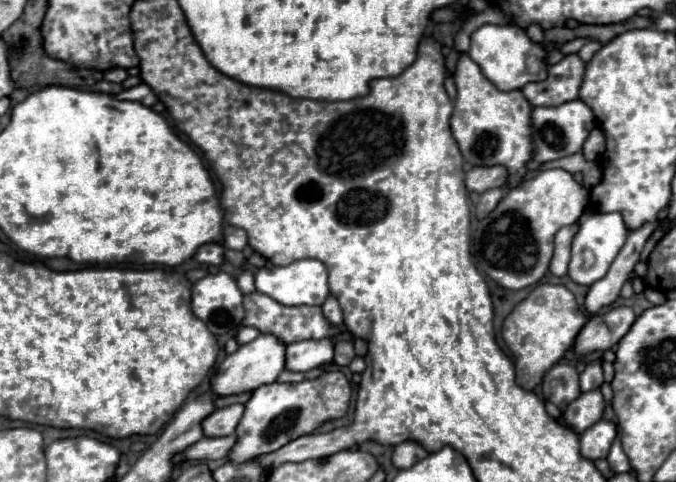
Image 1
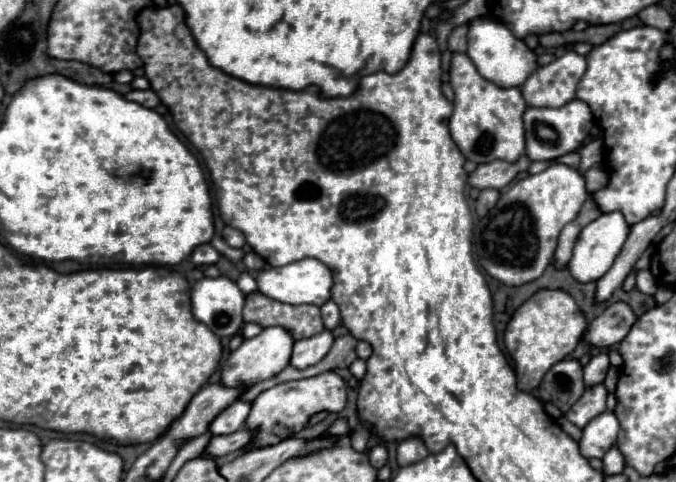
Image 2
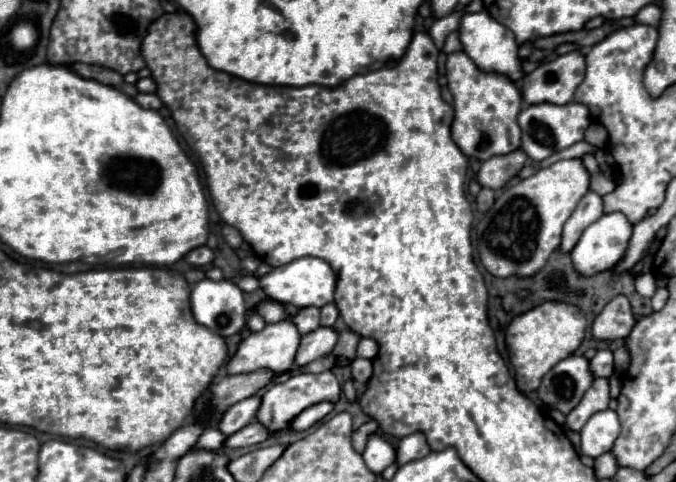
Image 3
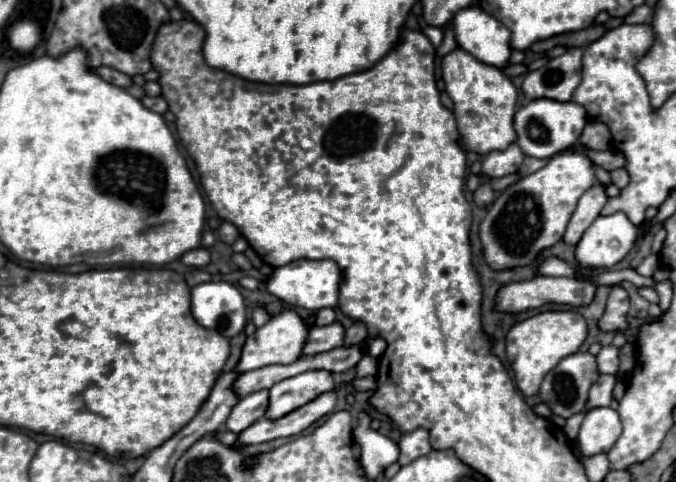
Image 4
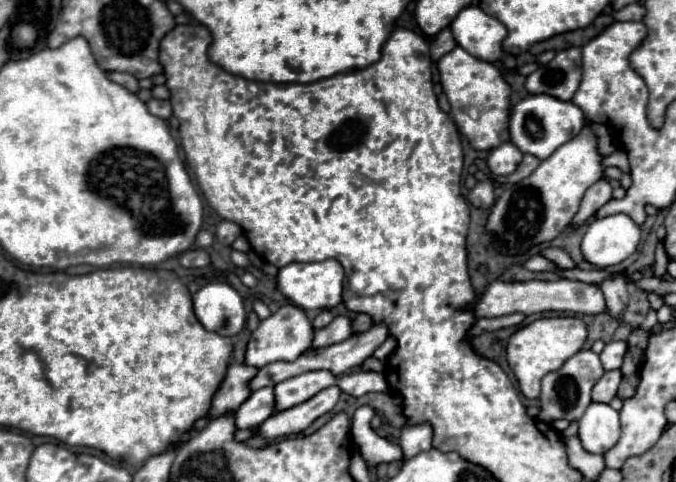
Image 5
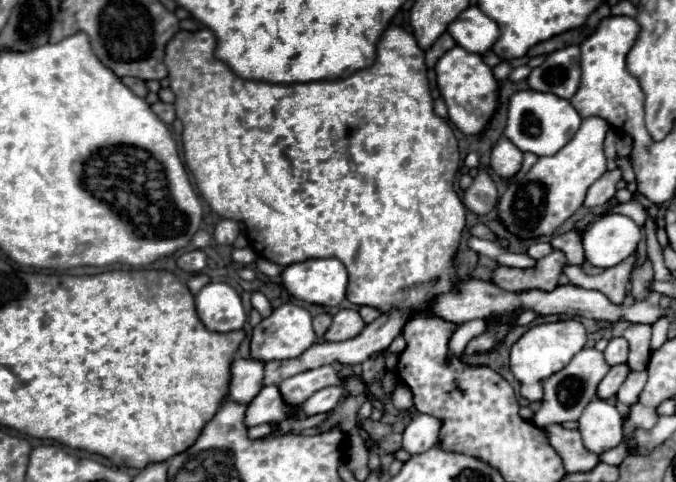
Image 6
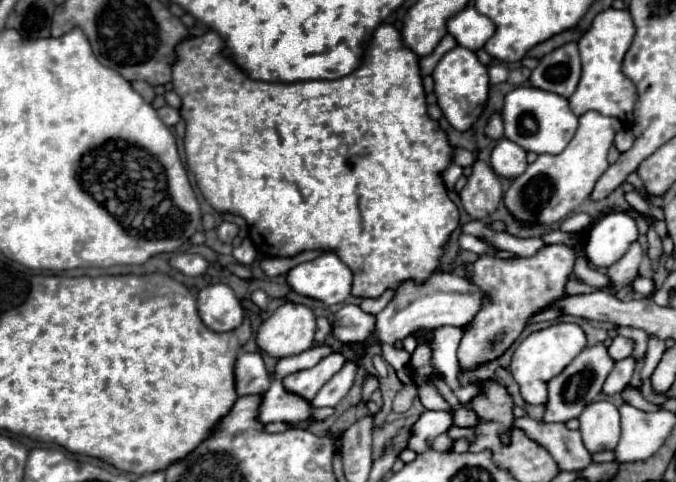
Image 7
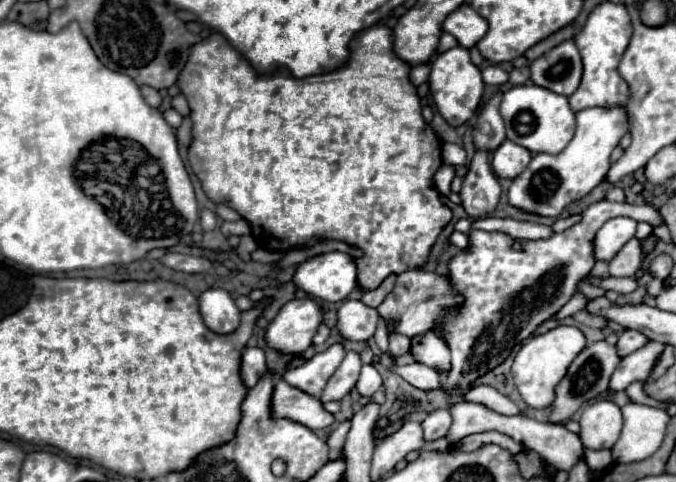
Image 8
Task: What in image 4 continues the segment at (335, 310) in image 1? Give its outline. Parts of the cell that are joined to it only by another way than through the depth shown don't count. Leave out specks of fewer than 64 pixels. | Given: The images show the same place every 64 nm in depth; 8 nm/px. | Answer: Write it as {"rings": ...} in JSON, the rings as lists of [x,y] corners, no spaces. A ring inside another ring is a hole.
{"rings":[[[322,308],[316,312],[316,326],[328,326],[336,320],[336,312],[334,308]]]}

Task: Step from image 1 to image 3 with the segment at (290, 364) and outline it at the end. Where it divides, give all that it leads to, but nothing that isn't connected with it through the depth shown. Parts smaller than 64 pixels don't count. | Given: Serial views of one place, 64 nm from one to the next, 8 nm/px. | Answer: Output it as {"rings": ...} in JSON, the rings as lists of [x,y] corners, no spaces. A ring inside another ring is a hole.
{"rings":[[[326,326],[302,336],[294,364],[296,366],[306,366],[306,364],[322,358],[324,354],[328,354],[334,348],[336,340],[338,340],[336,330],[334,328],[326,328]]]}

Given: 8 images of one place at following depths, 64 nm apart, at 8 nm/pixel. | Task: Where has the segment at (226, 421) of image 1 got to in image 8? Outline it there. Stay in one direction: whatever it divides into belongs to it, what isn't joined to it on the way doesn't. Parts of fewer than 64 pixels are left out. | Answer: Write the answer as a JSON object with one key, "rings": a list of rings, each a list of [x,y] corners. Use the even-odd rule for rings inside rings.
{"rings":[[[278,380],[274,384],[270,412],[272,418],[290,418],[298,424],[308,426],[310,430],[326,428],[334,422],[334,416],[324,410],[318,398],[288,386],[284,380]]]}

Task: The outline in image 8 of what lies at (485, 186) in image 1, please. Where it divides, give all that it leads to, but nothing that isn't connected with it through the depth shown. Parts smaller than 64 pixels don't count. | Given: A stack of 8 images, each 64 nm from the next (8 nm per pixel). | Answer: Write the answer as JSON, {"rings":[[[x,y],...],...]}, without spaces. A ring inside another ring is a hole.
{"rings":[[[504,140],[492,154],[492,168],[500,178],[516,178],[526,170],[530,162],[530,152],[516,142]]]}

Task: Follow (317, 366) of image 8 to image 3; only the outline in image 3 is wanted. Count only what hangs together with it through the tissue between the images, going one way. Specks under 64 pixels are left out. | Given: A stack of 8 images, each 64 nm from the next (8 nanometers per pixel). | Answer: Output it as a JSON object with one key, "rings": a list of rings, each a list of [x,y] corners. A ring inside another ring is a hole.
{"rings":[[[330,370],[328,372],[322,372],[322,374],[300,374],[300,376],[292,376],[290,380],[282,382],[282,384],[274,384],[262,396],[260,408],[256,412],[256,422],[260,422],[262,426],[266,426],[268,428],[268,434],[274,436],[276,432],[288,430],[290,424],[292,424],[292,420],[298,414],[302,414],[306,408],[316,406],[320,402],[332,402],[332,404],[336,404],[340,400],[340,394],[342,394],[340,382],[338,382],[338,378]]]}

